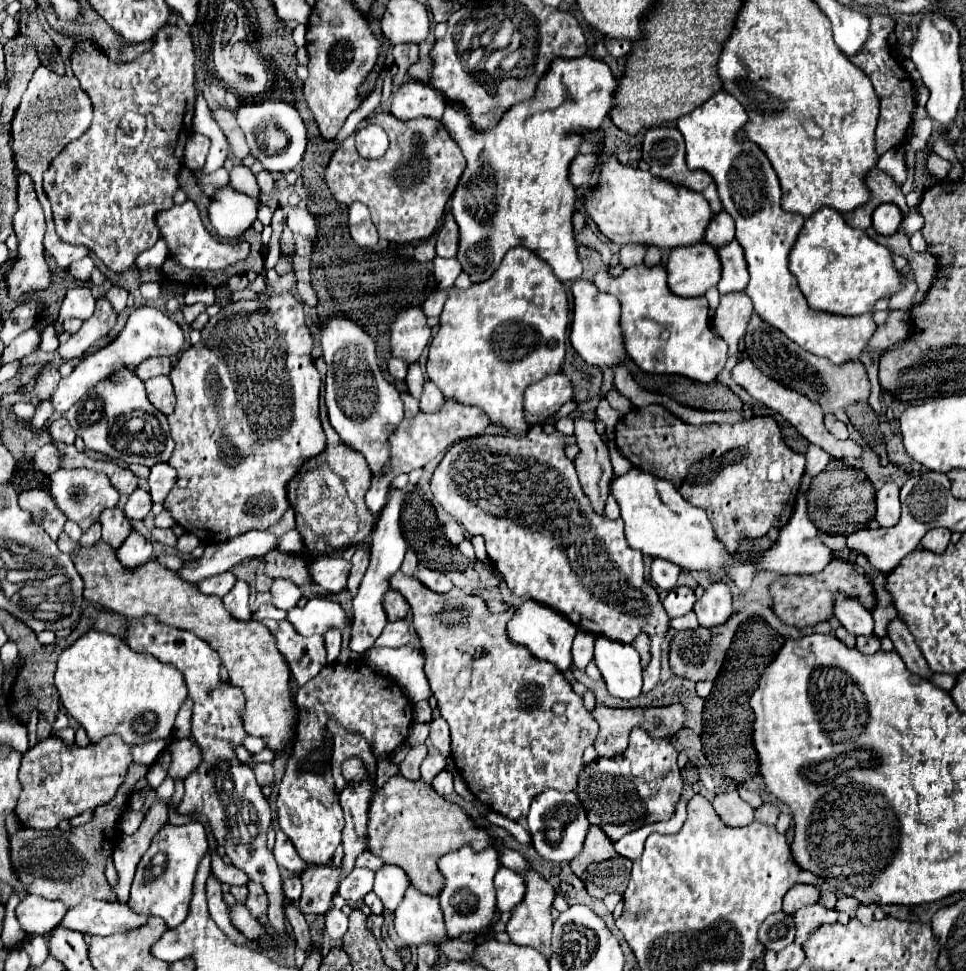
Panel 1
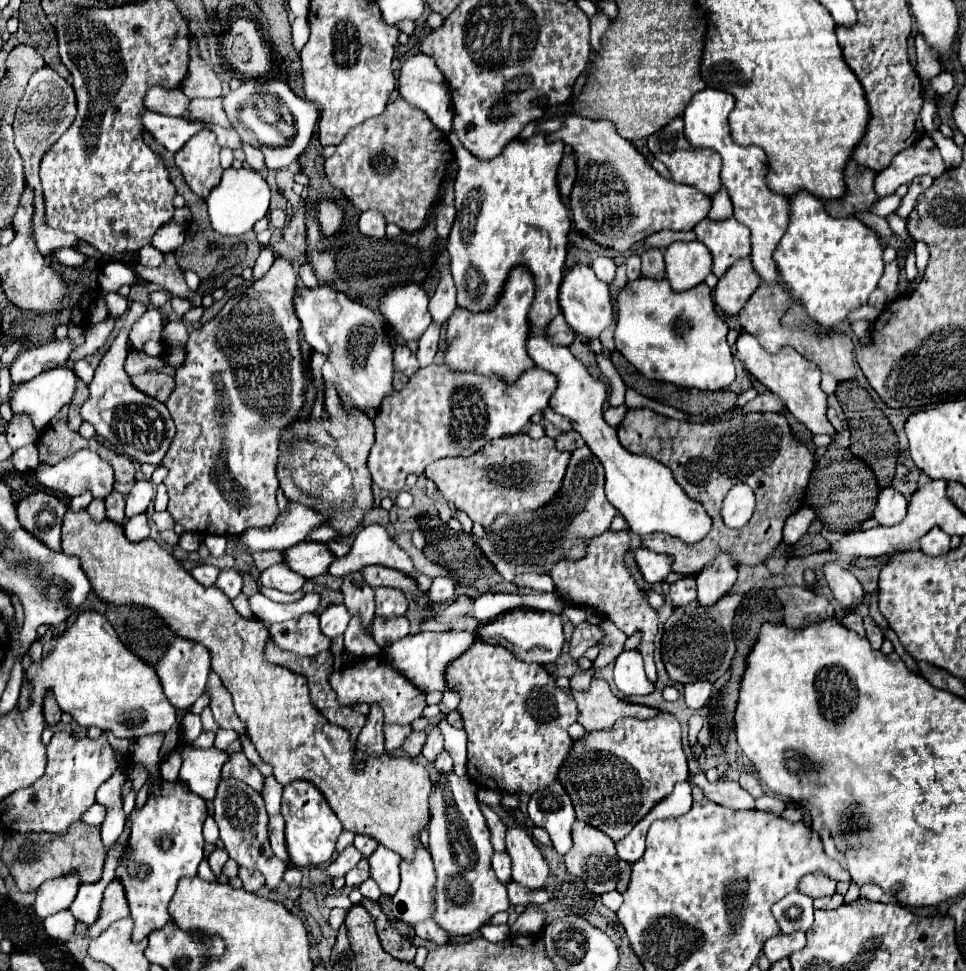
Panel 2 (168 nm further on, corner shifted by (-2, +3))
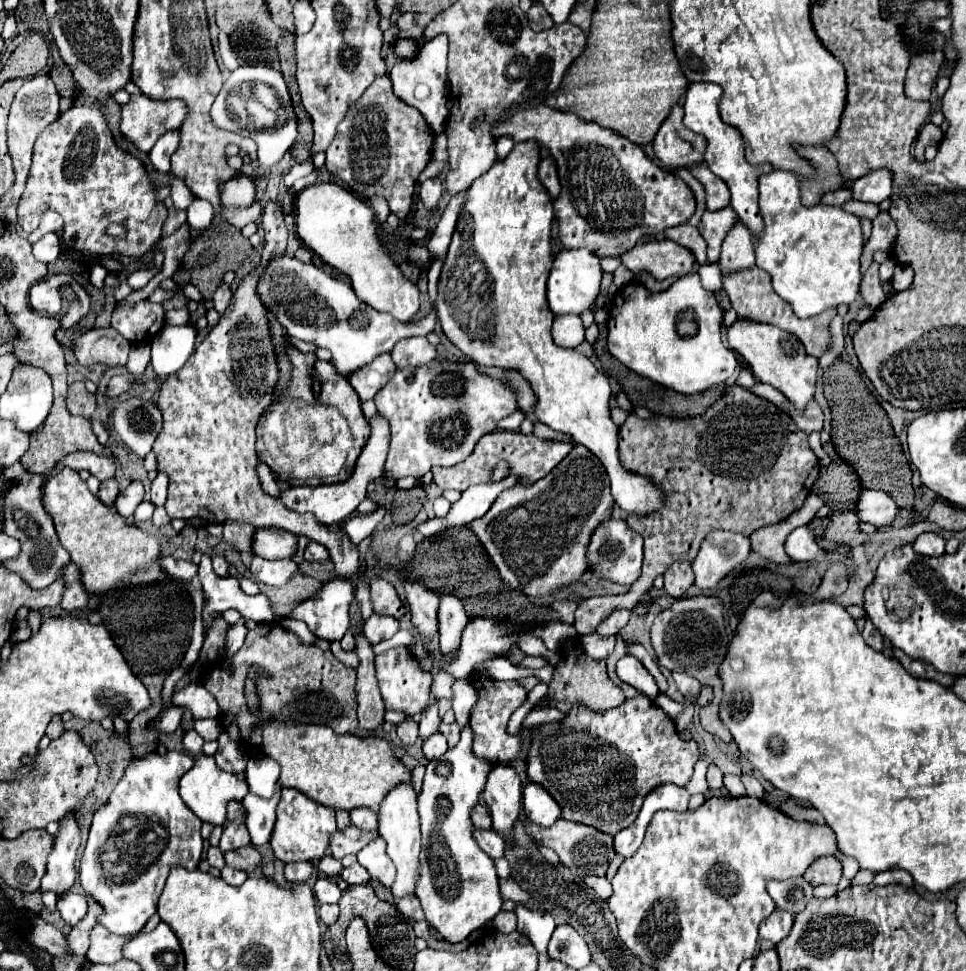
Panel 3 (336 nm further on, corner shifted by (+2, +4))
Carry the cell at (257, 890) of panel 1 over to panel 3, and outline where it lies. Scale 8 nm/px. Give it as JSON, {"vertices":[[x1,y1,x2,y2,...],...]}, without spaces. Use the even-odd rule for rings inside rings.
{"vertices":[[247,845,237,851,225,853,225,861,227,861,227,867,241,869,247,875,253,875,257,871,257,867,261,865,261,855,257,853,257,849,253,845]]}

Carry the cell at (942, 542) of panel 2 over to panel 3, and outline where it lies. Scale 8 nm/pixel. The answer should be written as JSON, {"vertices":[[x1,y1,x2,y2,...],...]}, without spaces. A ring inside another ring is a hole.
{"vertices":[[927,531,915,539,913,549,921,555,941,555,941,553,945,553,945,539,939,533]]}

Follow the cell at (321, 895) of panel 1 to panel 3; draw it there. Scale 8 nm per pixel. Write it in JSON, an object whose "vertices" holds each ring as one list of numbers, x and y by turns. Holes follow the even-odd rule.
{"vertices":[[353,825,347,827,345,831,337,831,331,839,331,855,341,861,345,859,347,855,355,855,357,851,361,851,371,839,377,837,377,831,375,833,363,833,359,829,355,829]]}

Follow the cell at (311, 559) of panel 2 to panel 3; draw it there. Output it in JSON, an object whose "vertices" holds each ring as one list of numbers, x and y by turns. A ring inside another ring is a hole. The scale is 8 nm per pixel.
{"vertices":[[257,529,253,551,263,559,293,559,297,553,297,535,281,529]]}

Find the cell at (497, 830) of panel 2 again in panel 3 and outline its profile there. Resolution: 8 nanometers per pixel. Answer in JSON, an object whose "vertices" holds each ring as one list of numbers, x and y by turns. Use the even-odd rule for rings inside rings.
{"vertices":[[477,805,477,807,473,809,471,817,473,817,475,827,481,827,481,829,485,829,485,831,491,829,491,815,489,815,489,811,487,811,483,805]]}

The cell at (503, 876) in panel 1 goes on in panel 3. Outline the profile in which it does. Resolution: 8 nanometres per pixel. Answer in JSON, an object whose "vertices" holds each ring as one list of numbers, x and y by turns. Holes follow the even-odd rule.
{"vertices":[[475,829,475,839,477,839,479,847,481,847,493,861,505,857,505,843,503,843,503,839,501,839,495,831]]}

